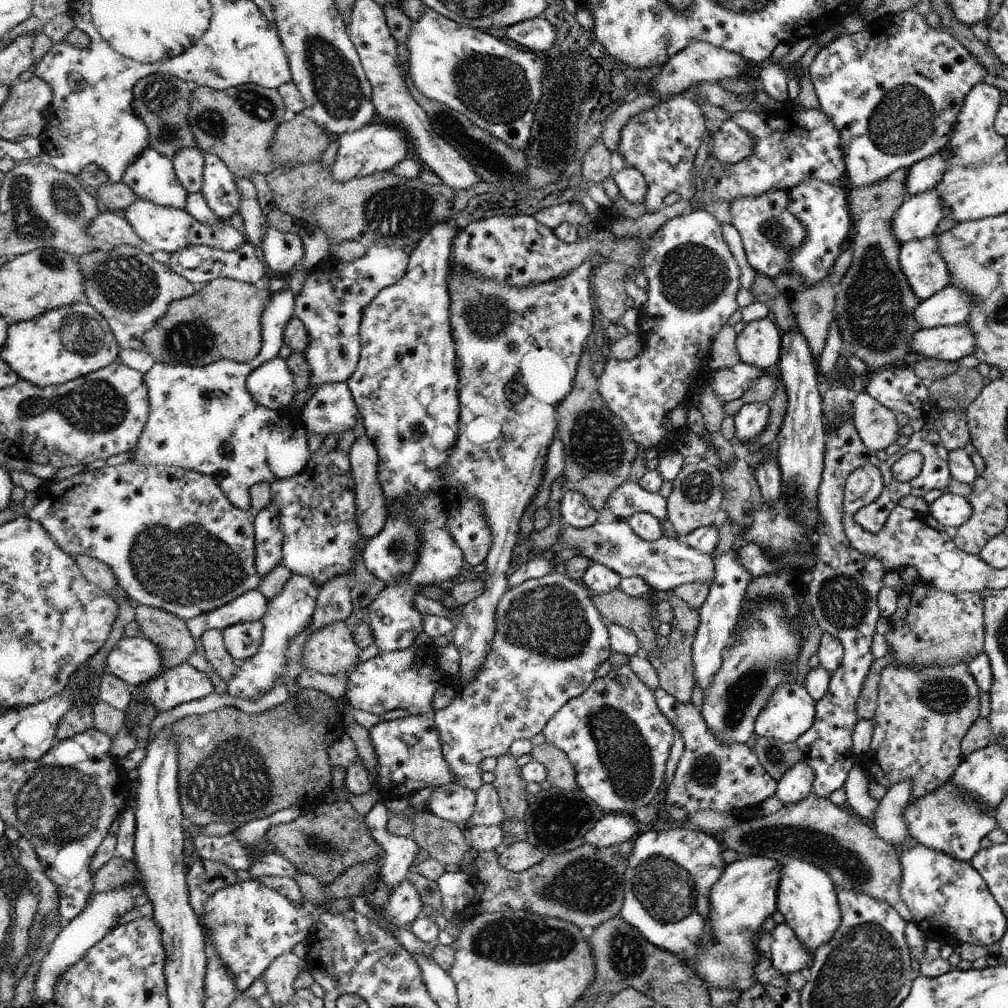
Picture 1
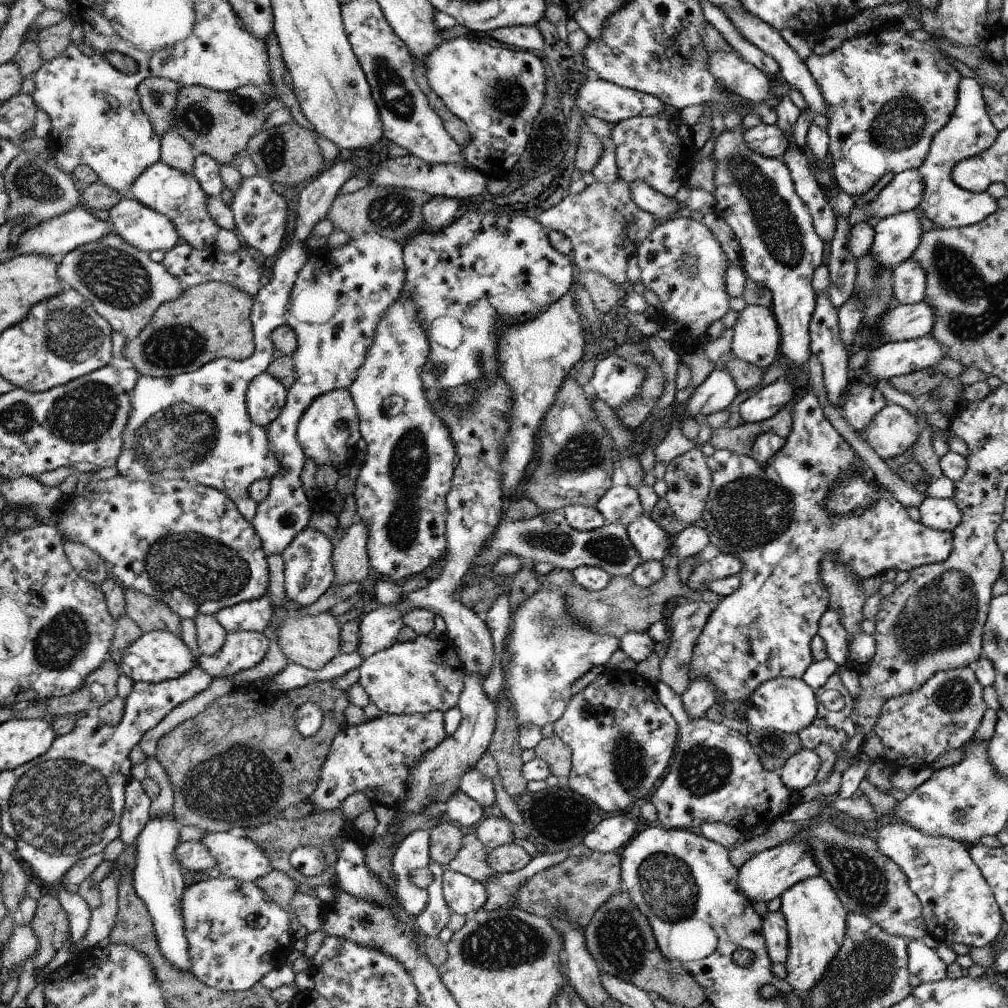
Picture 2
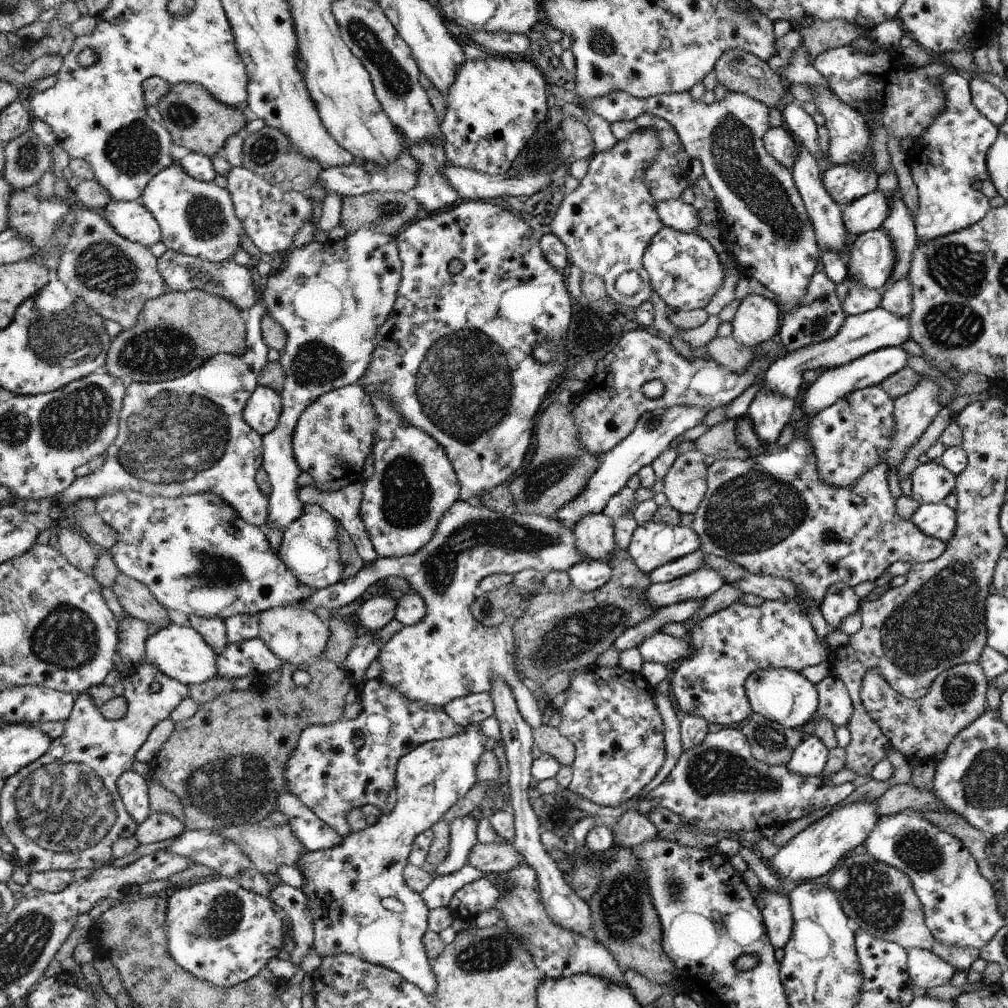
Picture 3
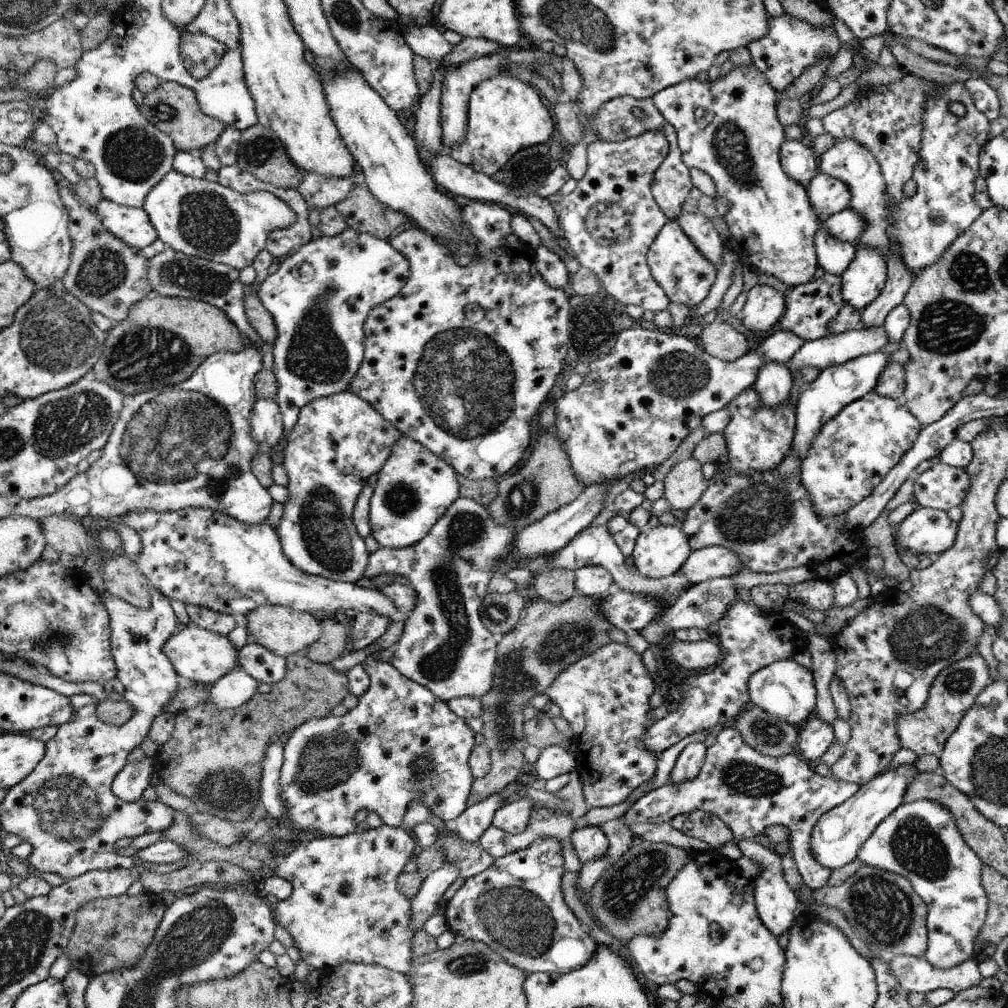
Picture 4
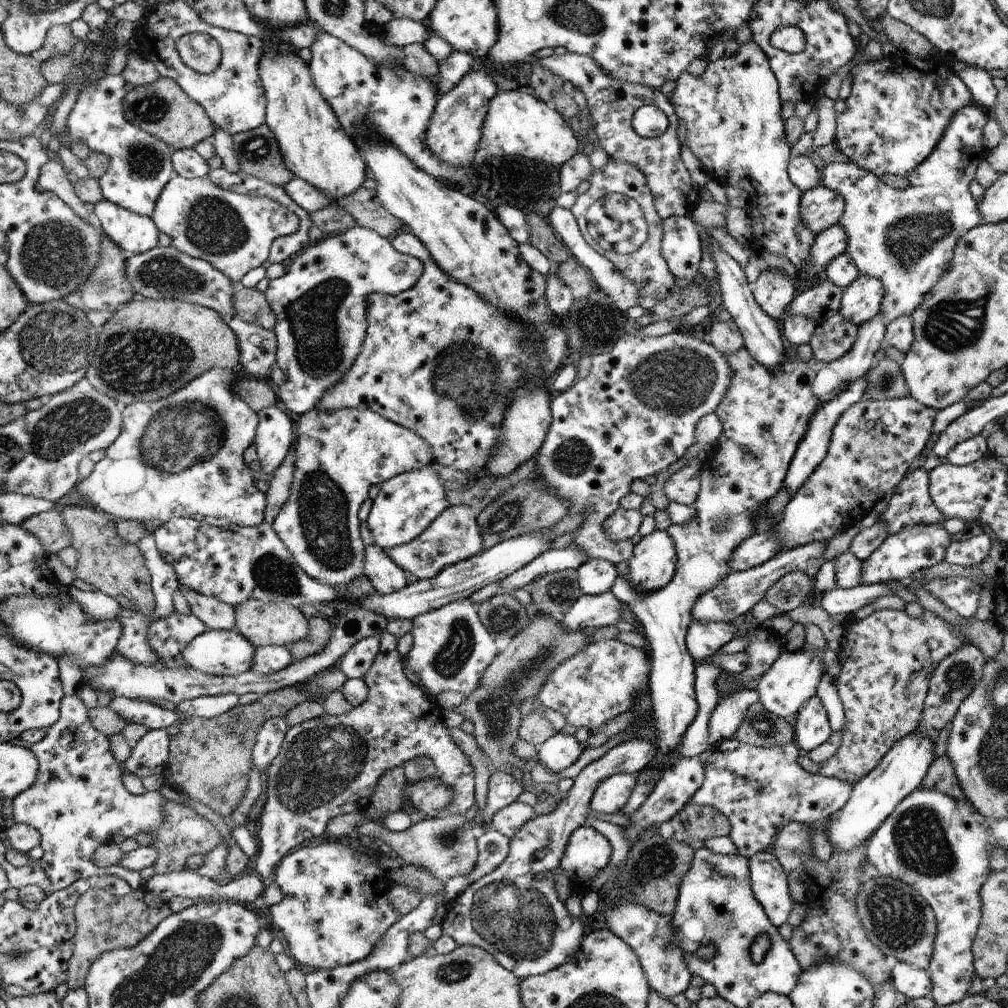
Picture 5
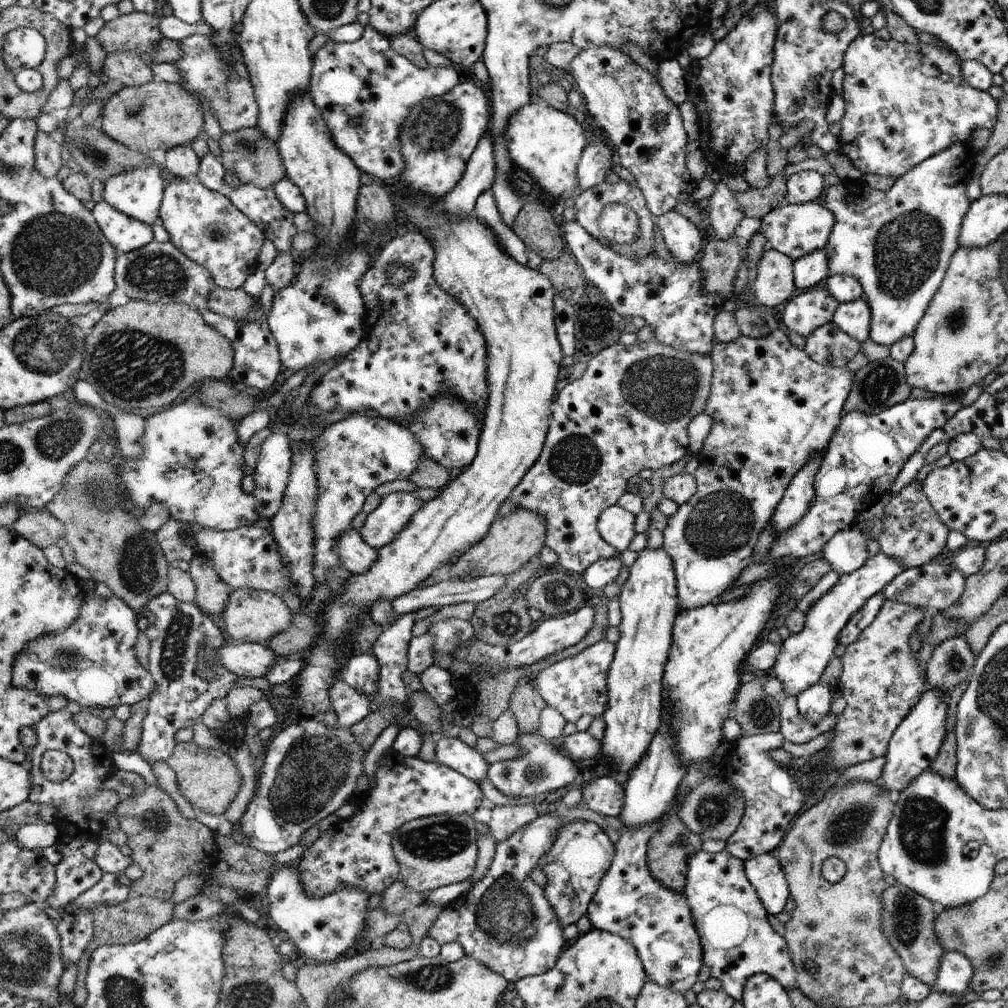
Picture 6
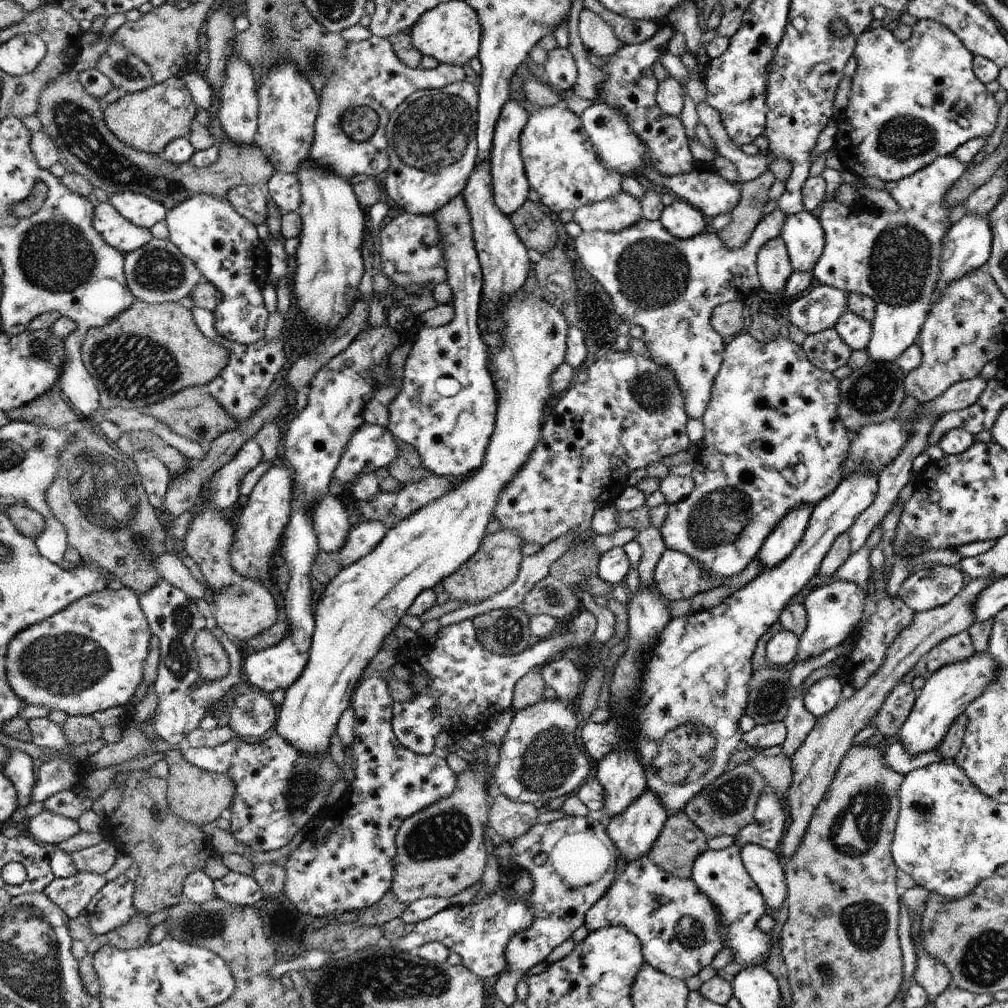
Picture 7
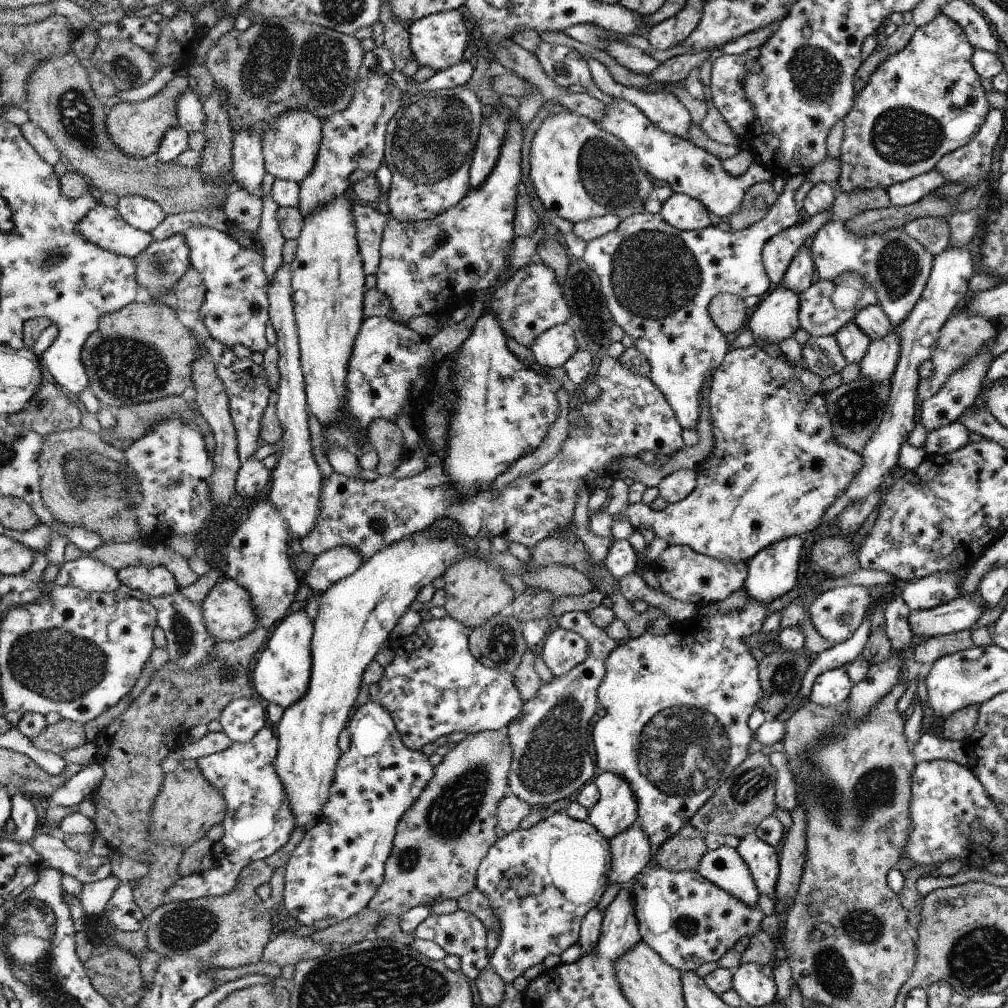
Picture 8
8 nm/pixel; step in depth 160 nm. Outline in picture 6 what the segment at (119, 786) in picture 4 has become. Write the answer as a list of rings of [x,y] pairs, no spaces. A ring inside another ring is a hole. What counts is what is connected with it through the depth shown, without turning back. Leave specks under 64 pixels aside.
[[[166,590],[150,600],[146,608],[140,611],[139,627],[147,637],[152,639],[150,642],[150,664],[148,672],[154,677],[156,687],[152,695],[149,696],[148,702],[146,702],[147,715],[143,720],[139,748],[136,752],[151,764],[152,761],[168,760],[178,746],[174,739],[176,732],[178,732],[180,728],[190,728],[190,726],[194,728],[196,719],[201,718],[204,711],[206,711],[216,699],[225,698],[229,690],[235,687],[238,677],[233,672],[225,669],[224,665],[216,664],[215,662],[212,664],[209,662],[209,665],[215,672],[214,679],[203,679],[199,675],[197,660],[200,656],[200,650],[204,652],[204,650],[206,650],[206,644],[211,649],[223,647],[227,637],[219,622],[205,613],[195,602],[179,601],[172,593]]]

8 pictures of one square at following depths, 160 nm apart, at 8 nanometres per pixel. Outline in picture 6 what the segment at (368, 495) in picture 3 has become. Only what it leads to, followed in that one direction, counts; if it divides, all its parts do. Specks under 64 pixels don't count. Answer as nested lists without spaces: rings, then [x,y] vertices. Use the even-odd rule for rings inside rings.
[[[400,491],[382,496],[380,506],[368,514],[359,535],[371,549],[389,545],[395,536],[412,522],[424,502],[414,494]]]

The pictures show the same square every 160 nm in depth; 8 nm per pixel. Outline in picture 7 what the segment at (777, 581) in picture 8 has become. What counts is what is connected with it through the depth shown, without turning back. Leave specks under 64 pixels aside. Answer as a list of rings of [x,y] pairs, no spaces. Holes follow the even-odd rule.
[[[800,505],[794,507],[778,524],[778,527],[767,536],[762,550],[757,555],[762,566],[762,572],[778,566],[798,546],[813,508],[816,505]]]

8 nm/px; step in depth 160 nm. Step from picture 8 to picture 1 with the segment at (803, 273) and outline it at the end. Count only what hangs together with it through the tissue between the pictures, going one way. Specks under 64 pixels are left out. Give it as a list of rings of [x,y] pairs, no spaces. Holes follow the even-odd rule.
[[[913,8],[908,9],[887,18],[887,20],[883,21],[883,28],[874,30],[874,33],[864,29],[858,33],[842,34],[841,37],[830,42],[828,46],[820,48],[819,53],[810,63],[810,80],[814,85],[818,97],[820,110],[823,110],[828,118],[831,118],[836,130],[839,132],[839,136],[842,137],[842,146],[846,154],[845,162],[847,168],[843,184],[849,187],[876,184],[878,180],[884,180],[884,178],[890,176],[894,171],[910,168],[914,163],[927,159],[932,155],[937,155],[945,148],[950,135],[952,135],[952,130],[955,127],[955,122],[961,111],[965,96],[972,90],[975,84],[982,83],[982,79],[990,71],[986,70],[982,64],[978,64],[978,60],[976,60],[975,56],[967,48],[964,48],[942,26],[940,27],[940,29],[931,28],[926,23],[926,19],[916,14]]]

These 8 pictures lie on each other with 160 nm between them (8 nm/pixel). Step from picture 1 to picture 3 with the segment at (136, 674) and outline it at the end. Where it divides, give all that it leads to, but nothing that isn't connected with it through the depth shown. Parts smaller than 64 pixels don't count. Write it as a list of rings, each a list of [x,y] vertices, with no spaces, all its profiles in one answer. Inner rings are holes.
[[[170,623],[147,640],[142,658],[144,663],[157,666],[166,676],[179,680],[182,684],[202,684],[217,676],[220,653],[209,645],[205,638],[191,626]]]

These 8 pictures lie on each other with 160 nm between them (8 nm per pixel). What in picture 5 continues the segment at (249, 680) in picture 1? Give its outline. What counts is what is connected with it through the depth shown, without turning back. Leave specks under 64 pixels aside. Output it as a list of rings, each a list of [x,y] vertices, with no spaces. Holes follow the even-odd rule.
[[[314,408],[295,417],[295,423],[295,471],[291,493],[272,526],[290,549],[299,567],[309,577],[325,585],[344,589],[348,583],[363,574],[366,564],[366,550],[360,537],[359,510],[368,498],[370,486],[386,483],[388,479],[414,469],[426,468],[435,461],[435,453],[419,433],[370,409],[342,409],[332,412]]]

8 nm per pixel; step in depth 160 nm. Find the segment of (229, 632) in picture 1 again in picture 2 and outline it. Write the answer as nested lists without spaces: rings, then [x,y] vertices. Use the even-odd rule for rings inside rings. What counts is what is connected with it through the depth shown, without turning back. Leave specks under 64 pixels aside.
[[[258,631],[227,633],[222,648],[215,655],[200,656],[198,666],[212,679],[233,677],[257,667],[268,652],[268,644],[268,638]]]

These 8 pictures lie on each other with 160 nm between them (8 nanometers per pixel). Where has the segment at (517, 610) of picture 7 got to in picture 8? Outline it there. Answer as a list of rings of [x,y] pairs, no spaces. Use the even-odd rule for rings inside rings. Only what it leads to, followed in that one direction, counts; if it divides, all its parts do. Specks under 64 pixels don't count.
[[[494,615],[470,632],[470,651],[484,666],[513,673],[523,660],[527,642],[518,618]]]

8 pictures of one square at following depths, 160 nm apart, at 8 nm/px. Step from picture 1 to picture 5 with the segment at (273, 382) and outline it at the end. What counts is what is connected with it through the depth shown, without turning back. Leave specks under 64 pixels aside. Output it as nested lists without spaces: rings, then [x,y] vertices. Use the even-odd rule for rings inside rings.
[[[276,406],[263,408],[259,414],[258,434],[255,436],[261,471],[274,474],[290,454],[296,440],[295,418]]]

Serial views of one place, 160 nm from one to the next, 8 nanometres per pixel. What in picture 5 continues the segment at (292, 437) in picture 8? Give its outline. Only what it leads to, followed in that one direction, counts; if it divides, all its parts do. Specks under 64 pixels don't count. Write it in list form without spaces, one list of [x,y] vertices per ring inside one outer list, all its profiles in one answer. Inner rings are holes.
[[[368,545],[366,550],[366,564],[363,574],[368,576],[376,593],[389,595],[408,585],[405,570],[402,570],[387,553],[378,545]]]

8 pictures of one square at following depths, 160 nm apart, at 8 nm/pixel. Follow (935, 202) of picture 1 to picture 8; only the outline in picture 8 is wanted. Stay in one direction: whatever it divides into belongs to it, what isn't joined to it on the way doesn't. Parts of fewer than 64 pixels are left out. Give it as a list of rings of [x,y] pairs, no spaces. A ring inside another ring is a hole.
[[[854,321],[845,324],[833,337],[847,364],[860,364],[872,341]]]

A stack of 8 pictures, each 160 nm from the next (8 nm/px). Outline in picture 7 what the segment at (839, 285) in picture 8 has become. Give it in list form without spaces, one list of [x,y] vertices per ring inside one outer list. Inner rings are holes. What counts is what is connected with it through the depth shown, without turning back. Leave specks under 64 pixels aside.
[[[828,285],[810,286],[791,302],[788,324],[795,324],[807,335],[831,329],[839,316],[849,310],[847,296],[847,291]]]

